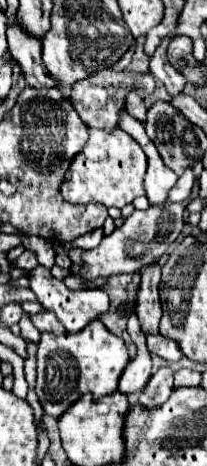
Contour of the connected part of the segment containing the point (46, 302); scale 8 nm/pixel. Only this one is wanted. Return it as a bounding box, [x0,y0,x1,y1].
[29,265,109,333]

